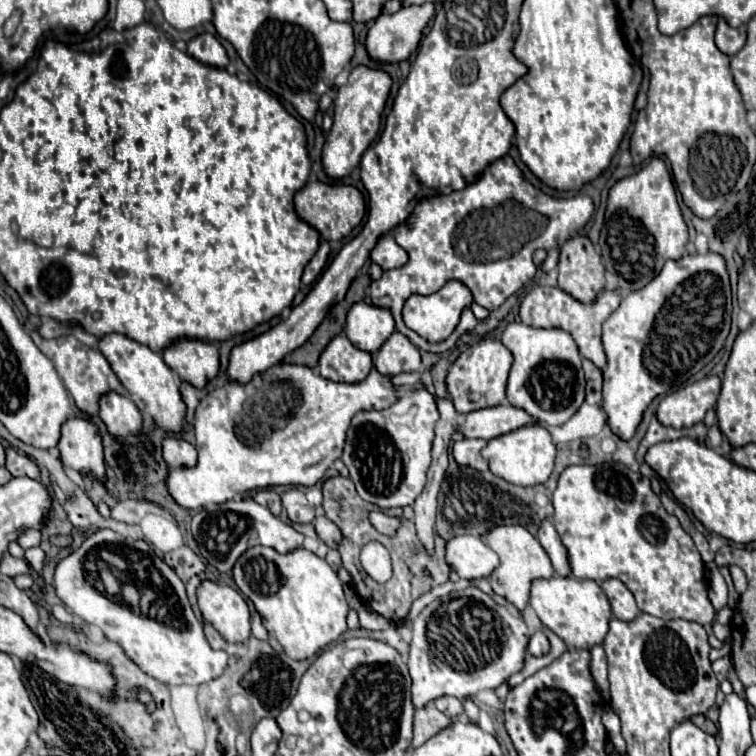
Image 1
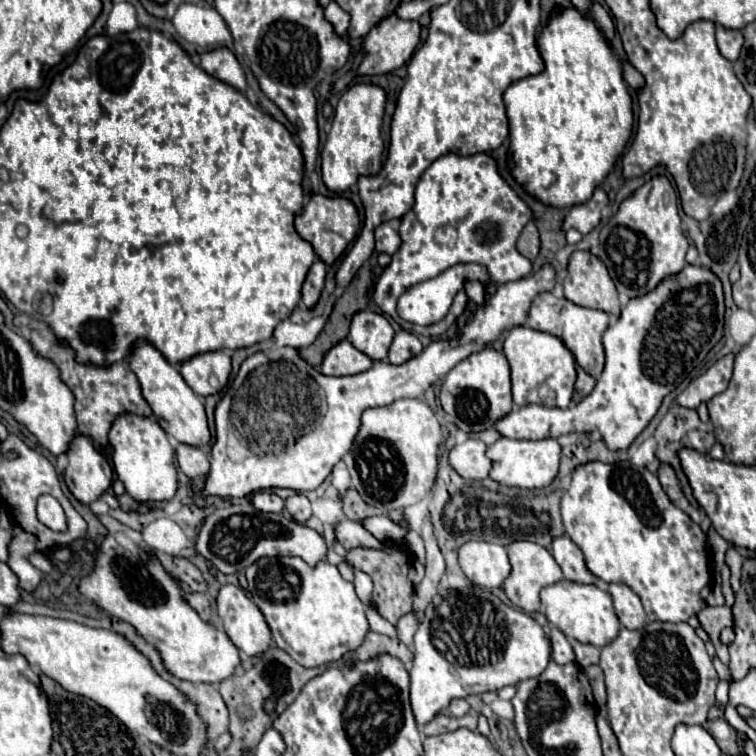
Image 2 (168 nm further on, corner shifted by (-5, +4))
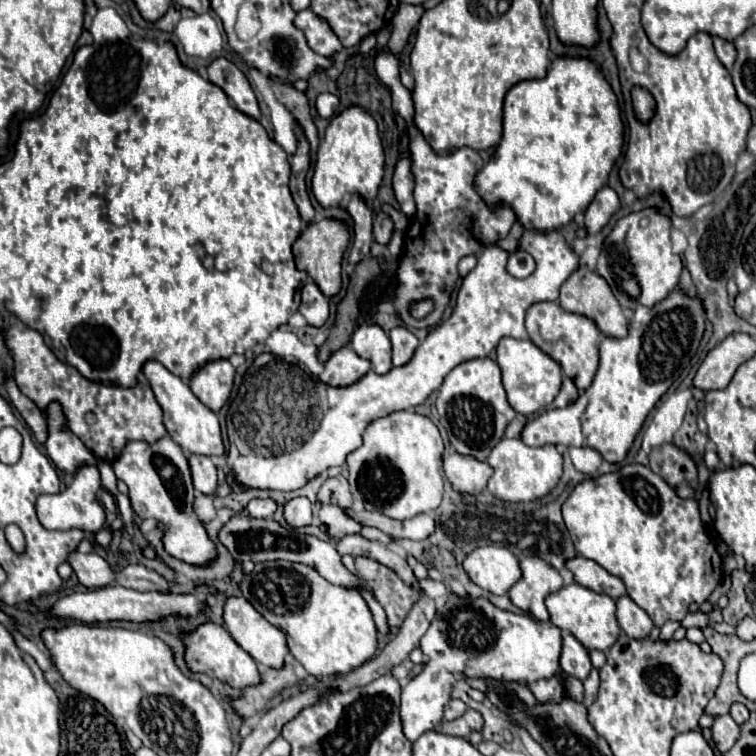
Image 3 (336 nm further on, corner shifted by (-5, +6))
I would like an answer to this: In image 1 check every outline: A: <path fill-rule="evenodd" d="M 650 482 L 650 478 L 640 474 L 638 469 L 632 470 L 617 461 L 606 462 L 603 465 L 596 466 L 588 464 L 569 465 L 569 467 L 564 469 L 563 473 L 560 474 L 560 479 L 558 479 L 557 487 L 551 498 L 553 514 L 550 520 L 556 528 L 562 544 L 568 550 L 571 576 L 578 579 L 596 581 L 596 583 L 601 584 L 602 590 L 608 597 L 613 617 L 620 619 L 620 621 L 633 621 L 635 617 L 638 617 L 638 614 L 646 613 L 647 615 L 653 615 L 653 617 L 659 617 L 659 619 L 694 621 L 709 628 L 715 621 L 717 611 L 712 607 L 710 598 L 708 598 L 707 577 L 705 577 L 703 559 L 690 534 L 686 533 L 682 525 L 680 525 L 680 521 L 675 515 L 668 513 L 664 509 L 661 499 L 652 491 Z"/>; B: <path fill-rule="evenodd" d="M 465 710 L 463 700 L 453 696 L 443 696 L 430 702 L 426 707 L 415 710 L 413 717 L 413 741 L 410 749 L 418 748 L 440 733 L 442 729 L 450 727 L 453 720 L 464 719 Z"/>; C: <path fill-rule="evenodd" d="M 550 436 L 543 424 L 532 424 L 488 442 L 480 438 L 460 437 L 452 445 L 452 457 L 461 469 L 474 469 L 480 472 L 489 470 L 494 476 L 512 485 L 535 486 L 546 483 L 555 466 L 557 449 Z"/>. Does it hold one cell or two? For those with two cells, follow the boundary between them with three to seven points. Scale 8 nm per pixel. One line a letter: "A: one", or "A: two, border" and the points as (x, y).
A: two, border (601, 584), (607, 578), (617, 578), (633, 596), (636, 606), (641, 612)
B: two, border (433, 702), (441, 712), (452, 720)
C: two, border (487, 442), (480, 453), (489, 469)

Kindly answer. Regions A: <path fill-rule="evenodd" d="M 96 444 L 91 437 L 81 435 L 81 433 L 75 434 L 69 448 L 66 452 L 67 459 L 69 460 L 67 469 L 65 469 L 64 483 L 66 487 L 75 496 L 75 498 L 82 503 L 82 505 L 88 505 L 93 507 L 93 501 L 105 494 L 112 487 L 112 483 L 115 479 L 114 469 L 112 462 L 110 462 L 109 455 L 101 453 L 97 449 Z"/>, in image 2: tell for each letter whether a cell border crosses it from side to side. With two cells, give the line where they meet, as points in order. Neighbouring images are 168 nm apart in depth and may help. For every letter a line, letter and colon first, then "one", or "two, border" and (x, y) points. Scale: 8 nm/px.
A: one

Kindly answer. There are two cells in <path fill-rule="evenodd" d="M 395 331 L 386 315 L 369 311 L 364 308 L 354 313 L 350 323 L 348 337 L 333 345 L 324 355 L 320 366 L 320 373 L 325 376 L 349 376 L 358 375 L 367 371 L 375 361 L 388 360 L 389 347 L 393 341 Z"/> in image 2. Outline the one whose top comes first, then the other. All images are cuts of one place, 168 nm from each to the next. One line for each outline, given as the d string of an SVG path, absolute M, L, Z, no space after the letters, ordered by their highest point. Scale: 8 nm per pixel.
M364 308L354 313L346 339L373 362L384 361L395 333L386 315Z
M346 338L333 345L324 355L320 373L325 376L358 375L373 365L372 359L355 348Z

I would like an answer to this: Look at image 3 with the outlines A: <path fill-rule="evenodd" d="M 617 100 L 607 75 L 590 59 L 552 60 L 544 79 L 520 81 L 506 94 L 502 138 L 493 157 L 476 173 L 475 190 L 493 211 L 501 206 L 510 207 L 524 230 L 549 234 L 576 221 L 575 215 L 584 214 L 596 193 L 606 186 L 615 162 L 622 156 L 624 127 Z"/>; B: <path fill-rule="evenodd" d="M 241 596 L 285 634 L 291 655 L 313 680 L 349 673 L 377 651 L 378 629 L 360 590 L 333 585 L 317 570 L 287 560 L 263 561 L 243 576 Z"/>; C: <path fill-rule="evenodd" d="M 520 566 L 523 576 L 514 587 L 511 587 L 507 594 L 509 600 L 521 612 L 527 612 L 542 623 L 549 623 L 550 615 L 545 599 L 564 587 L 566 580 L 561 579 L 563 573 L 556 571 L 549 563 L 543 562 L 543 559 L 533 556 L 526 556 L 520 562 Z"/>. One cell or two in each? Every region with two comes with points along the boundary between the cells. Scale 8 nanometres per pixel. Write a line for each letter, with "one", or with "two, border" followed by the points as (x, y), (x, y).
A: one
B: one
C: one

